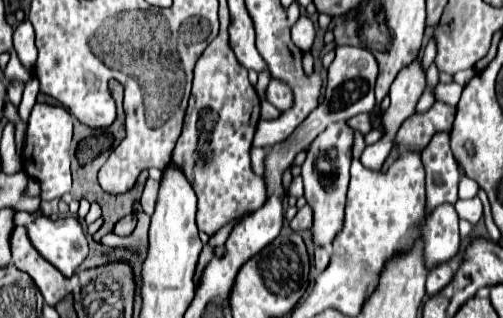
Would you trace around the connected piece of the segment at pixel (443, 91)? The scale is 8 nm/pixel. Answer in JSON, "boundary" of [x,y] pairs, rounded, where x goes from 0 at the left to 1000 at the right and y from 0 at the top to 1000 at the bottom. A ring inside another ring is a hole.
{"boundary":[[[873,261],[869,274],[865,274],[865,311],[873,311],[873,318],[889,318],[893,330],[909,330],[909,318],[913,318],[913,305],[917,305],[920,286],[920,270],[909,261]]]}

